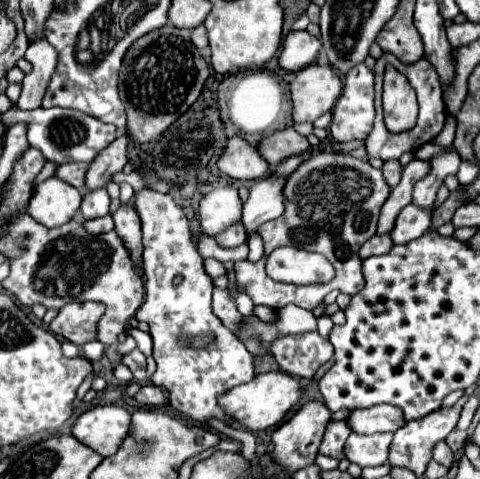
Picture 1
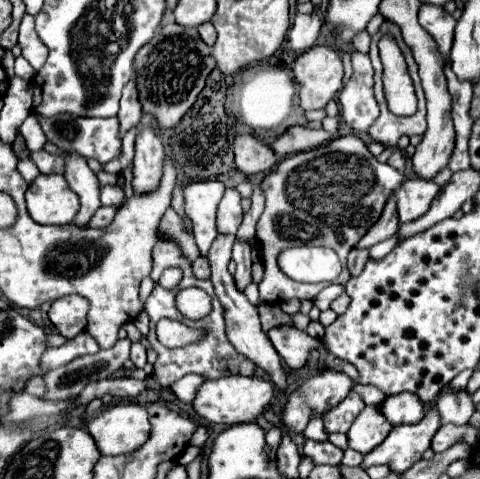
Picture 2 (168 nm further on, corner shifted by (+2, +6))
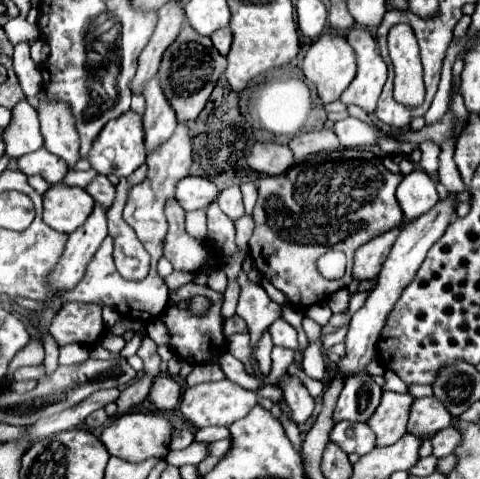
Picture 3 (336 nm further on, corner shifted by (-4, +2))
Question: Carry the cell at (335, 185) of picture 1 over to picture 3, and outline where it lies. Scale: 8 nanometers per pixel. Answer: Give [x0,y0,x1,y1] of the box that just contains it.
[250,148,404,308]

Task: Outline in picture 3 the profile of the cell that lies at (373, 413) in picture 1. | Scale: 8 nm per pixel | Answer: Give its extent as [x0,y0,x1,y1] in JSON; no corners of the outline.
[408,398,452,438]

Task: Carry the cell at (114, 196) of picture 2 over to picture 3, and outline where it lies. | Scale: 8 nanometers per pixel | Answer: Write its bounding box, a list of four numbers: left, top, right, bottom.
[86,176,116,210]

